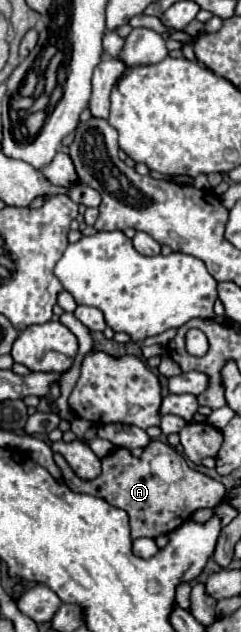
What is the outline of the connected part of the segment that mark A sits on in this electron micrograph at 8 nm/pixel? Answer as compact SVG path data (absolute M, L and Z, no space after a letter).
M152 441L146 449L142 457L134 457L128 449L114 449L110 455L106 455L102 459L102 475L98 475L92 481L84 481L80 479L64 461L62 455L54 455L56 465L62 469L62 477L64 483L76 491L76 493L88 493L94 497L102 497L104 501L108 501L114 507L120 507L124 511L128 511L130 515L130 527L132 527L132 539L138 537L150 537L156 539L160 535L168 535L172 533L176 527L180 527L184 521L190 519L190 515L198 509L208 509L208 507L216 507L222 497L224 497L224 485L202 475L196 469L188 469L184 467L184 477L180 481L174 483L164 483L160 477L156 477L150 469L150 459L156 457L160 451L174 451L170 445L164 445L160 441Z

